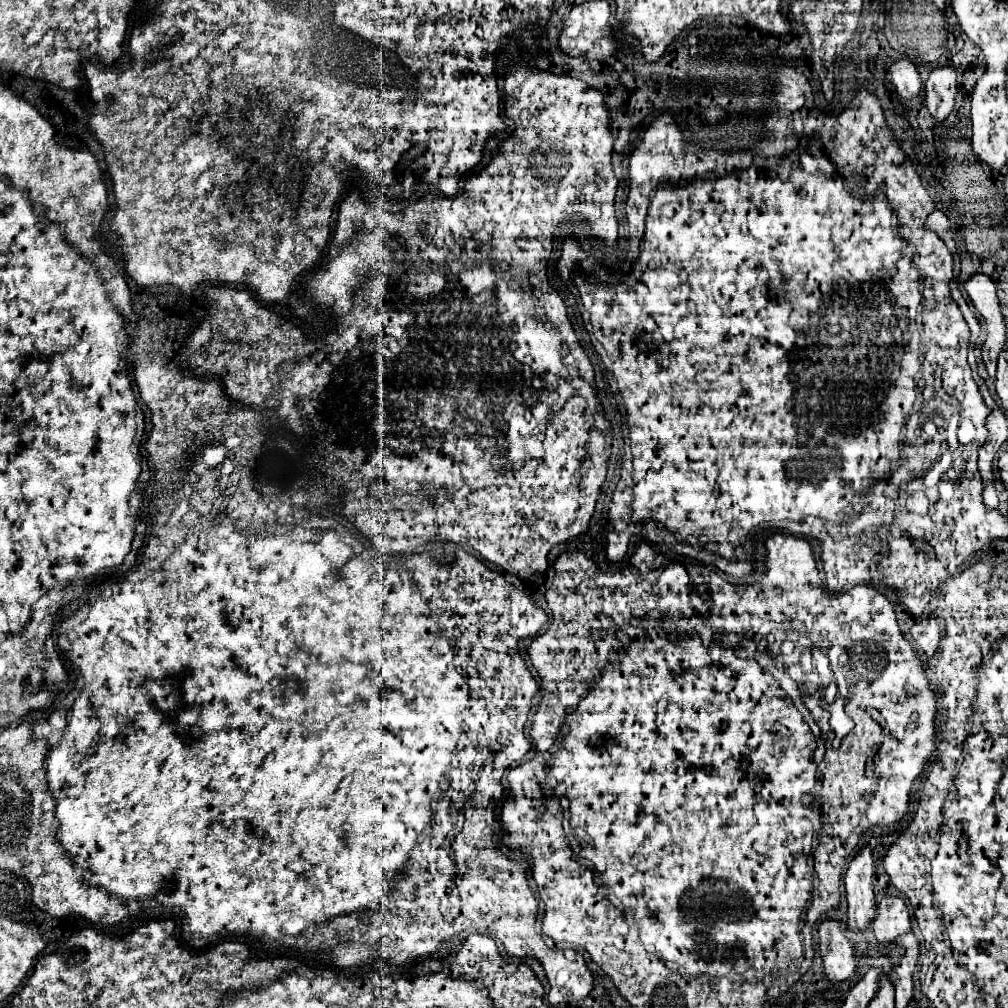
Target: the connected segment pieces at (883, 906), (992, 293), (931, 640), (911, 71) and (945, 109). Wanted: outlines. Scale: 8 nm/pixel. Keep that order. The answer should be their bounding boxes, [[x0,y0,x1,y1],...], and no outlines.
[[873,896,909,950],[965,274,1005,380],[910,618,941,658],[891,58,921,100],[925,64,959,120]]

